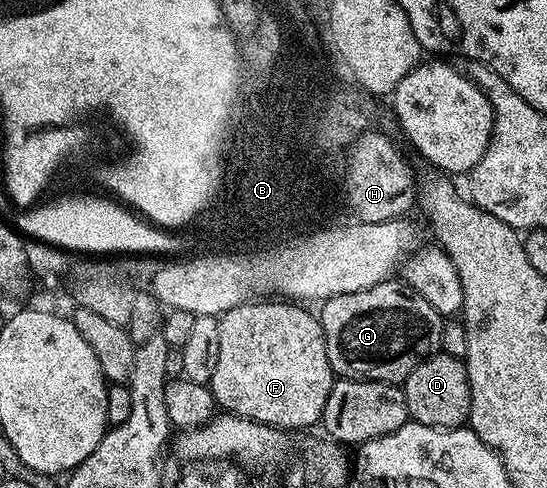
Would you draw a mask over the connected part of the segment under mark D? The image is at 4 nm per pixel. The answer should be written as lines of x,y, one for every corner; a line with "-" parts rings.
444,353
424,359
403,380
403,390
412,422
428,427
459,427
469,418
471,385
464,359
456,359

